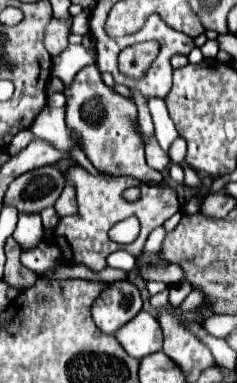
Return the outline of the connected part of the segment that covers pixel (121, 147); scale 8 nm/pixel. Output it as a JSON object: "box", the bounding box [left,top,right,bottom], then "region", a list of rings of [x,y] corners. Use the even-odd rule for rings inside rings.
{"box":[63,66,163,184],"region":[[[85,66],[81,68],[73,82],[63,88],[63,94],[67,98],[65,106],[65,120],[67,128],[73,128],[81,140],[85,140],[85,152],[91,164],[111,176],[133,176],[137,180],[151,180],[155,184],[163,184],[163,174],[149,168],[145,162],[143,152],[143,140],[137,136],[137,108],[135,104],[113,92],[103,80],[97,66]]]}

